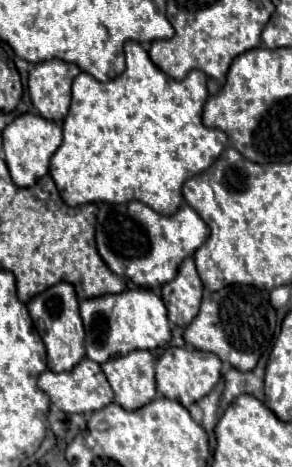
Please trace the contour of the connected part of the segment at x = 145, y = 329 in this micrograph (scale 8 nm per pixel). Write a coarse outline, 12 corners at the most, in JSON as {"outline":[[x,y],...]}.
{"outline":[[146,288],[84,300],[86,356],[98,364],[170,340]]}

